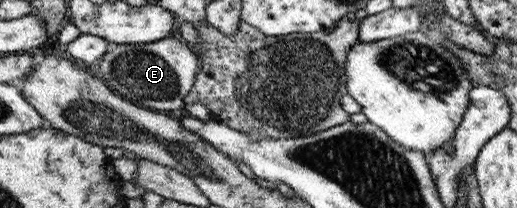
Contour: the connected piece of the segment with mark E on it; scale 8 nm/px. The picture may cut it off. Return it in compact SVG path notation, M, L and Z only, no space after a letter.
M178 35L150 44L117 44L94 67L97 75L115 94L134 105L161 113L185 106L184 96L194 85L200 62L192 47Z

